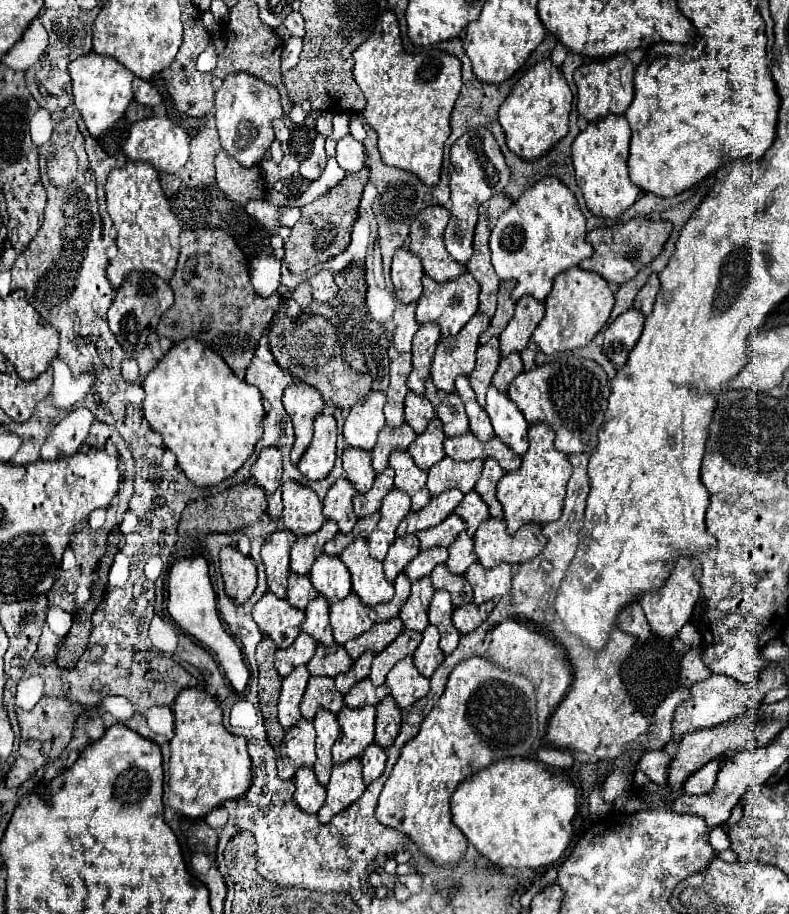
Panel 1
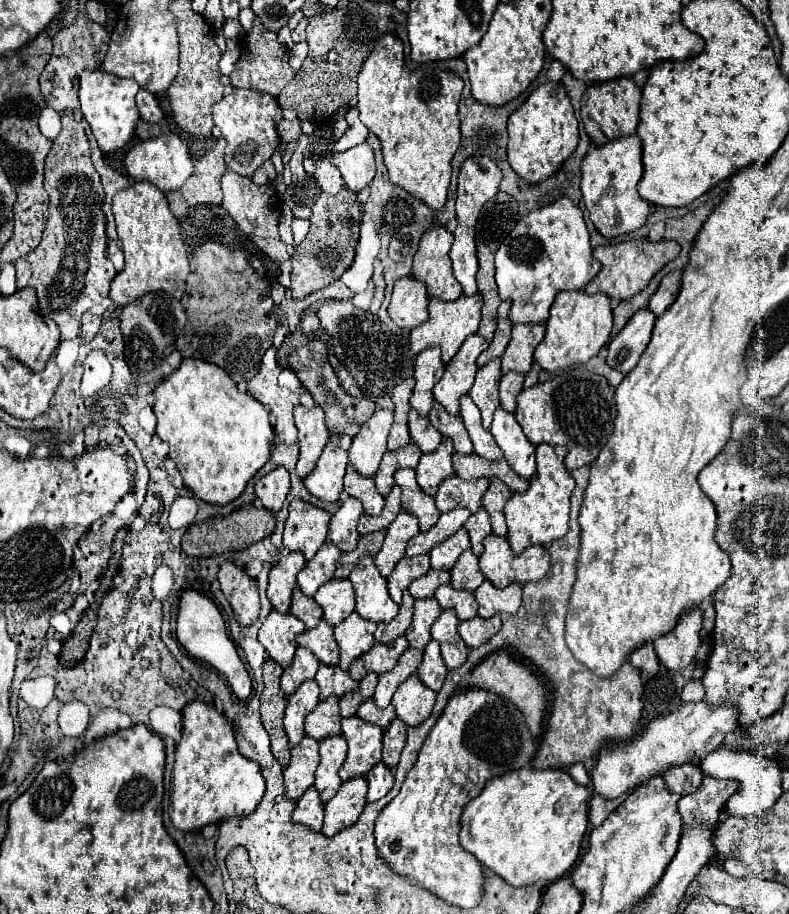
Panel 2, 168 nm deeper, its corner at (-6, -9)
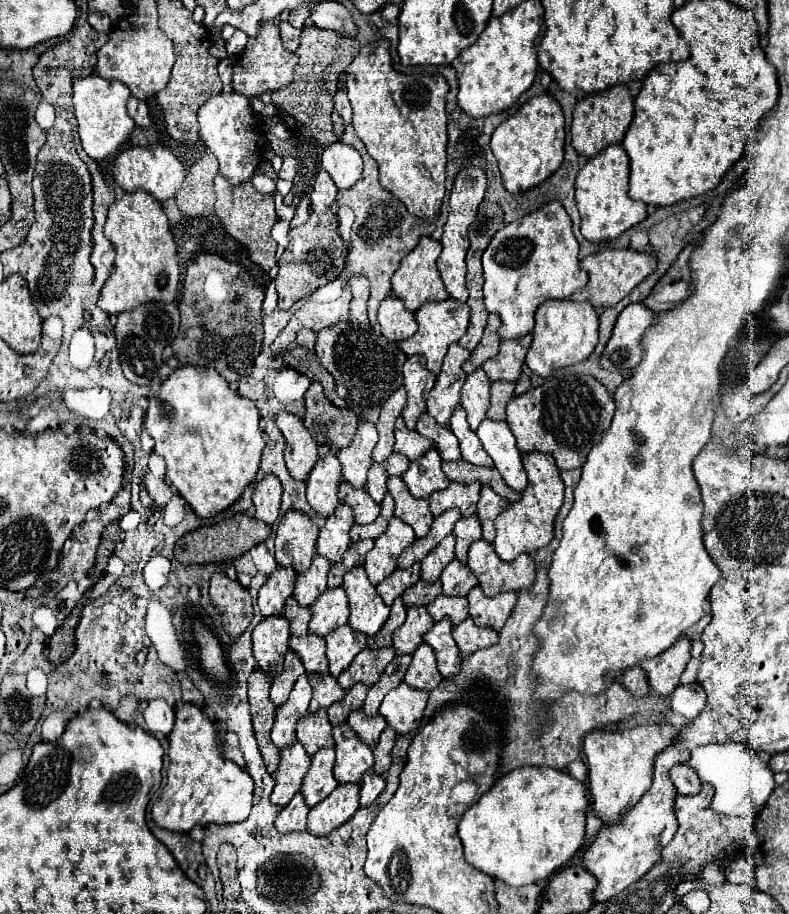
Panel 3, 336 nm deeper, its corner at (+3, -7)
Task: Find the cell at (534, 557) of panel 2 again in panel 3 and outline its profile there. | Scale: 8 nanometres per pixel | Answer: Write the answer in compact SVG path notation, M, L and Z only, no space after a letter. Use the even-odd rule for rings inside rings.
M475 540L469 546L467 566L475 572L485 596L497 596L501 592L519 592L535 582L535 564L529 554L521 554L511 564L499 560L493 546L485 540Z

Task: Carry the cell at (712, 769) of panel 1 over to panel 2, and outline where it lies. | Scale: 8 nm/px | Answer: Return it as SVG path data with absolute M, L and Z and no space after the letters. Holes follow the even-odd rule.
M704 776L700 788L692 794L686 794L678 802L678 810L682 816L683 826L690 826L692 820L694 822L700 820L700 822L708 822L708 824L718 822L720 808L726 804L726 800L738 788L739 783L736 781Z

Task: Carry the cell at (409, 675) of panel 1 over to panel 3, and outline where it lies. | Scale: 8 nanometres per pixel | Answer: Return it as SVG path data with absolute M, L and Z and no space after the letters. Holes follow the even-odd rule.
M403 682L383 698L379 714L397 734L405 736L419 728L427 696L429 696L427 692L415 690Z

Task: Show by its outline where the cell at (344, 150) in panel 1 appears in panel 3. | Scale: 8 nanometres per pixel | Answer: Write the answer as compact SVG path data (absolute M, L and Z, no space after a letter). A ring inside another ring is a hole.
M335 142L327 146L323 150L321 164L339 190L351 188L361 178L363 172L361 154L353 146L347 146L343 142Z

